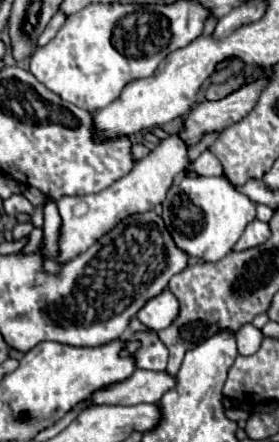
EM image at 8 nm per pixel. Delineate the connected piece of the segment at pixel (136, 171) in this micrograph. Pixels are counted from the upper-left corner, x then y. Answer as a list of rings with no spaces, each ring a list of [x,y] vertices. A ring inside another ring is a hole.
[[[179,133],[169,135],[155,149],[151,149],[151,153],[147,157],[143,157],[141,161],[135,161],[133,169],[125,177],[115,181],[101,193],[85,195],[85,197],[61,197],[57,201],[57,207],[59,207],[59,215],[63,219],[63,227],[61,227],[61,257],[57,257],[57,261],[59,263],[69,261],[75,255],[83,253],[85,249],[89,249],[89,245],[93,245],[99,237],[103,237],[109,229],[113,229],[113,225],[117,225],[117,221],[125,219],[127,215],[145,213],[145,211],[153,209],[157,203],[163,203],[169,187],[173,185],[173,179],[179,173],[185,173],[189,167],[187,151],[189,151],[189,143],[183,141],[179,137]],[[83,201],[89,207],[85,215],[75,211],[75,205],[79,205]]]

